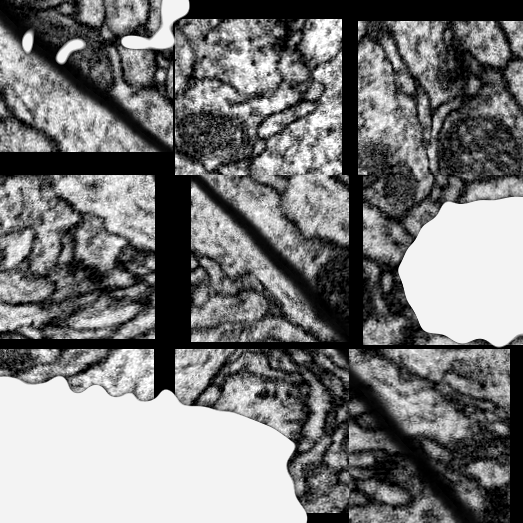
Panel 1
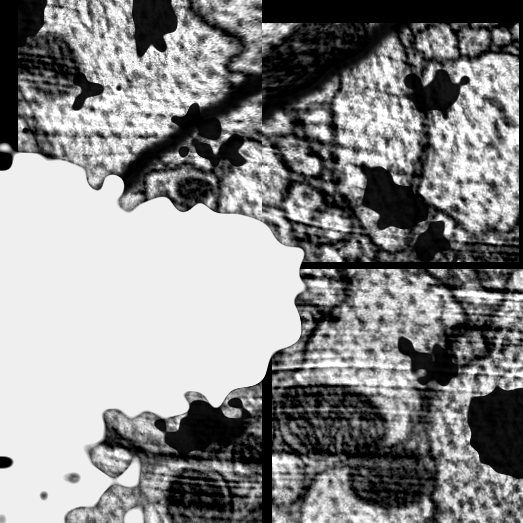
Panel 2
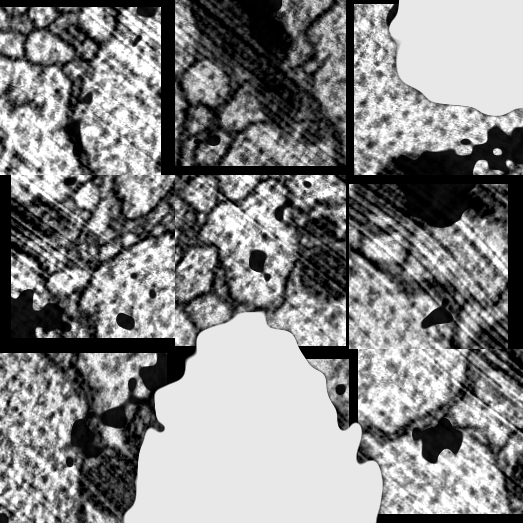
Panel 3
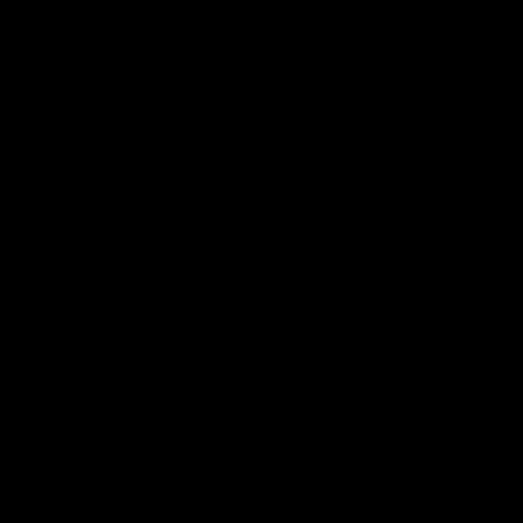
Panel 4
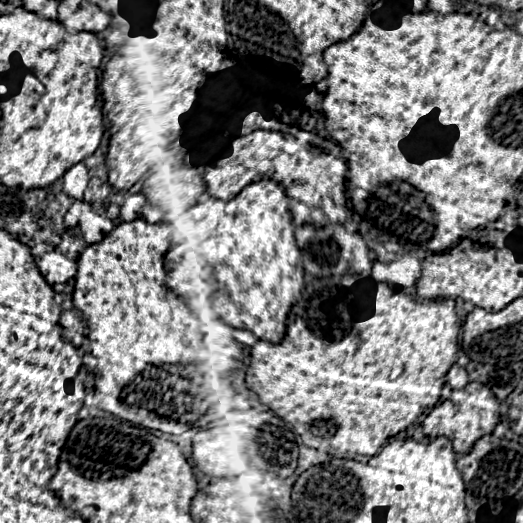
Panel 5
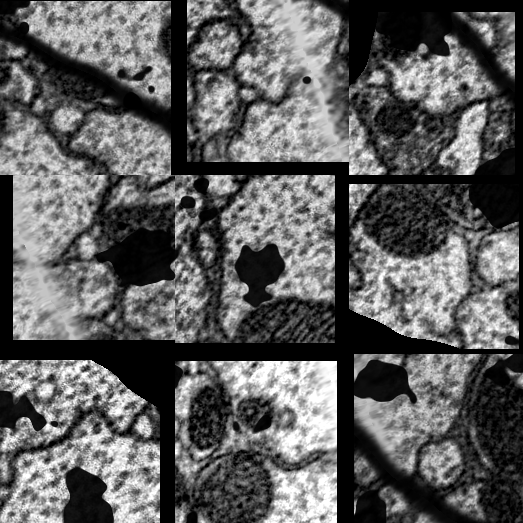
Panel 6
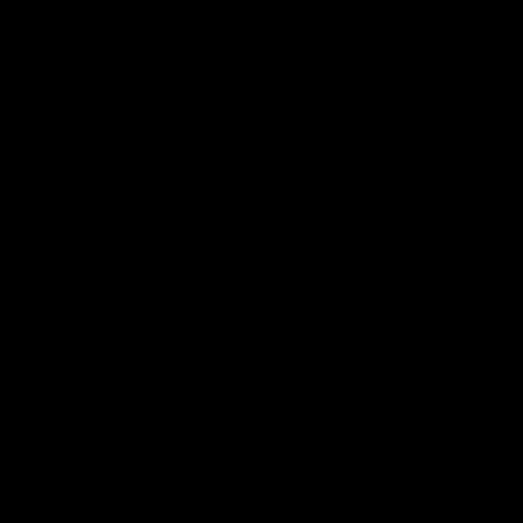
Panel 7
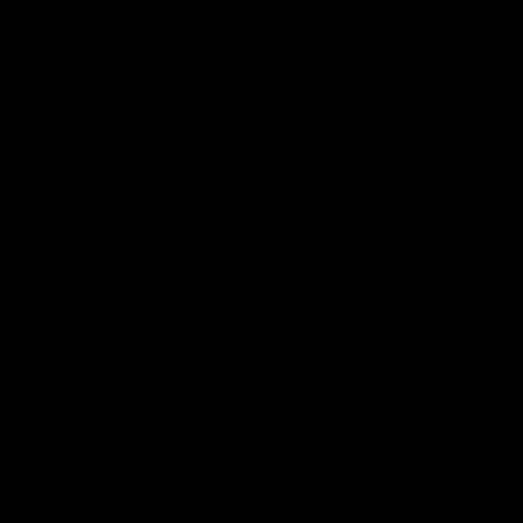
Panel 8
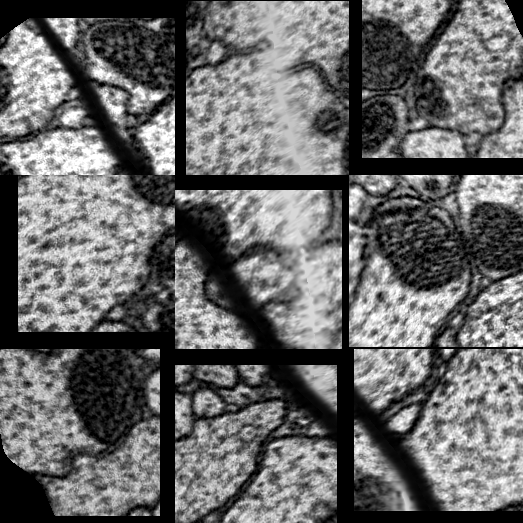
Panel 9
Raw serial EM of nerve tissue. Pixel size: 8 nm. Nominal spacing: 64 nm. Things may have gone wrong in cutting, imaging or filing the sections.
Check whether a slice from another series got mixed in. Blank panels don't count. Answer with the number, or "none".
1

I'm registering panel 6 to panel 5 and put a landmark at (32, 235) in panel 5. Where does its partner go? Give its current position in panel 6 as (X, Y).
(398, 159)

